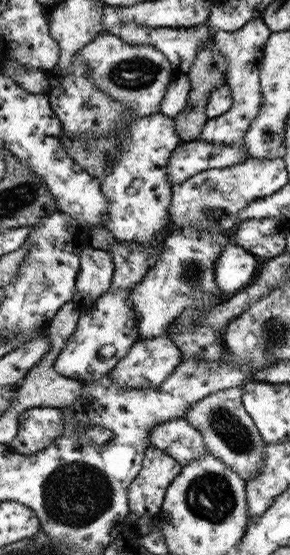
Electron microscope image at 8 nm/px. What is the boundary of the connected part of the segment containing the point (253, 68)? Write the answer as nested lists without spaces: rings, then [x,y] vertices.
[[[262,17],[251,19],[238,31],[218,30],[214,32],[213,42],[226,57],[228,72],[224,82],[232,90],[233,104],[228,113],[220,117],[208,118],[202,128],[200,139],[215,144],[242,144],[244,134],[261,106],[260,67],[262,67],[263,49],[272,33]]]

